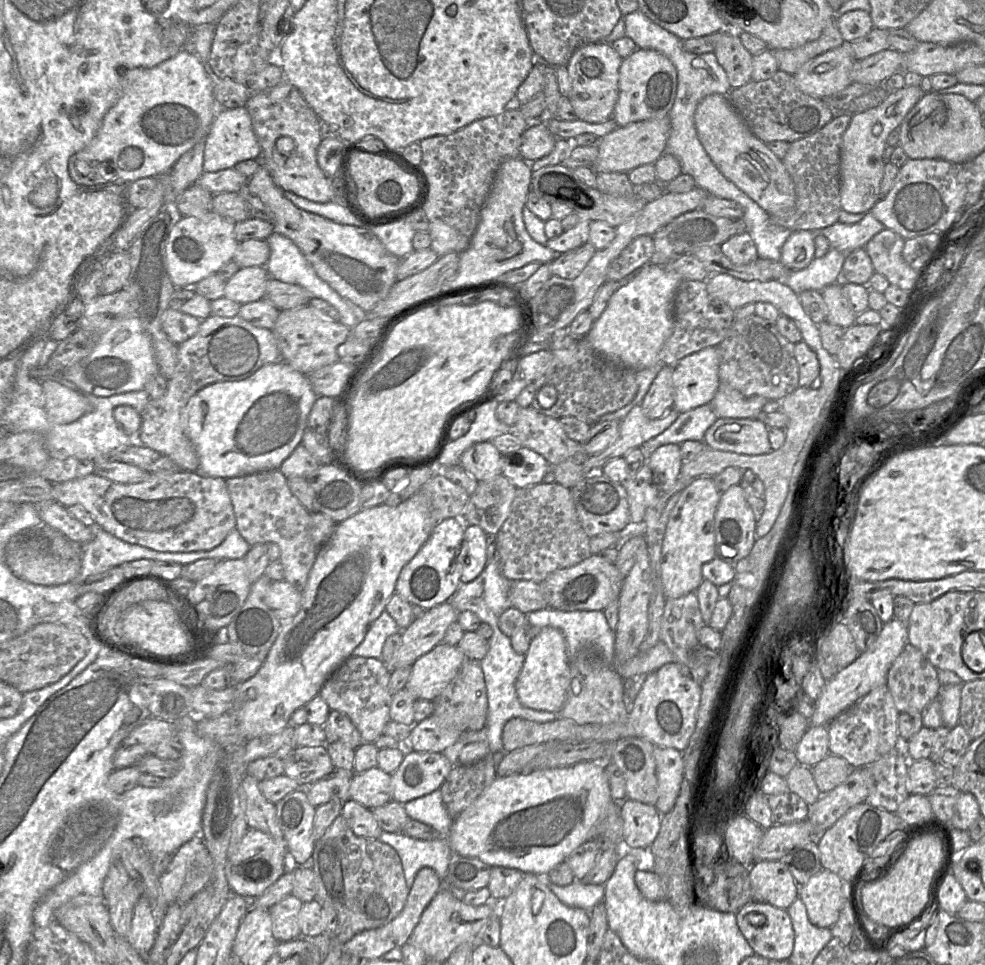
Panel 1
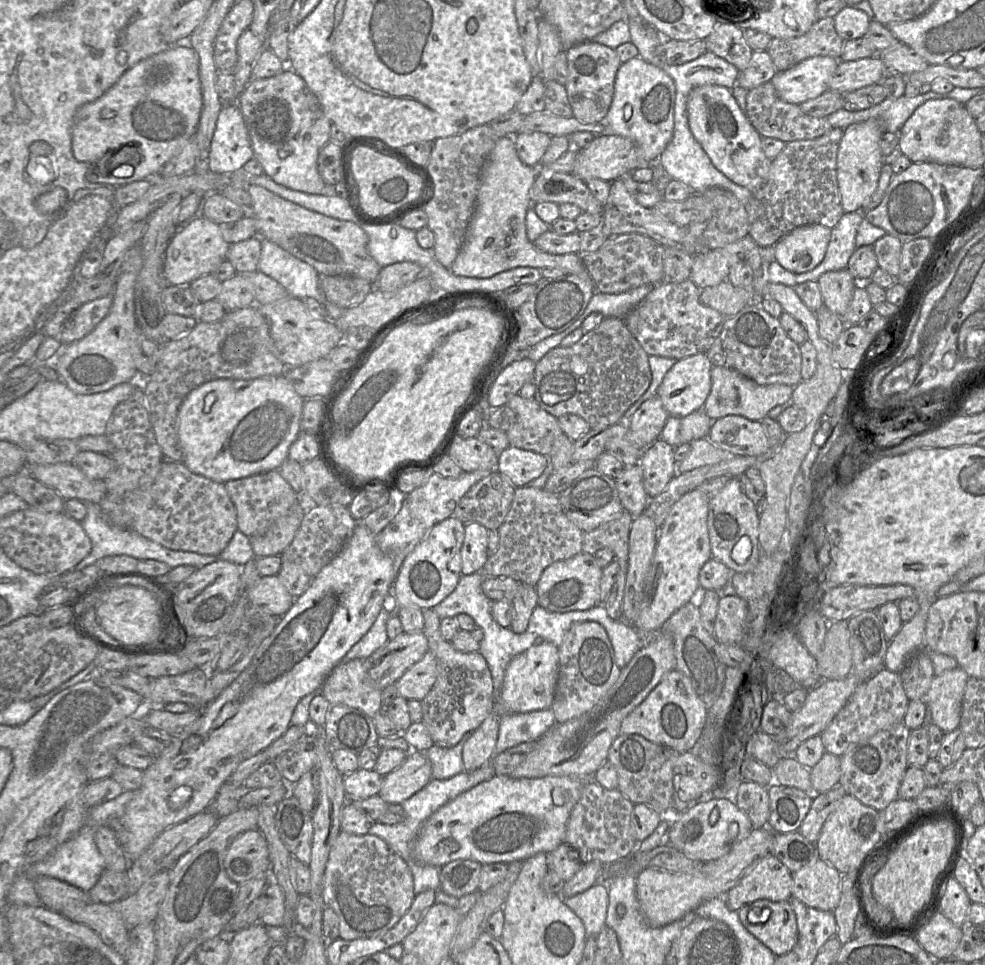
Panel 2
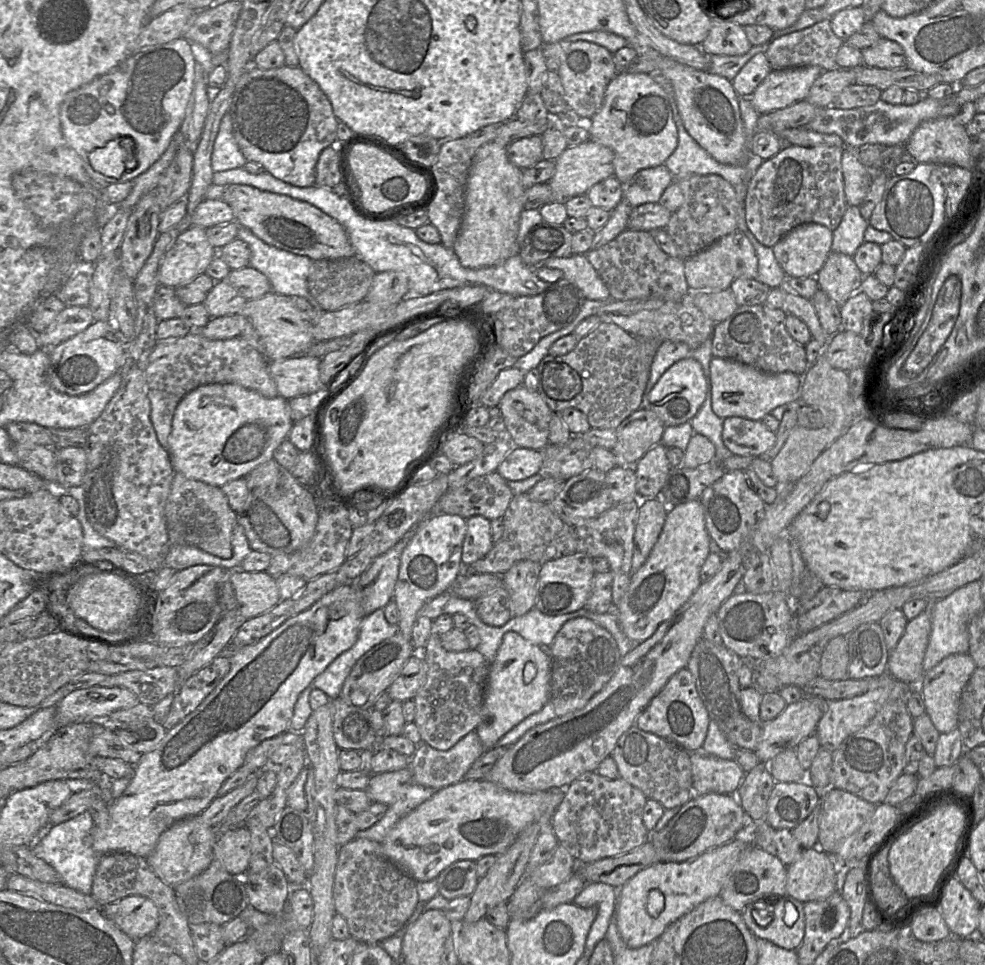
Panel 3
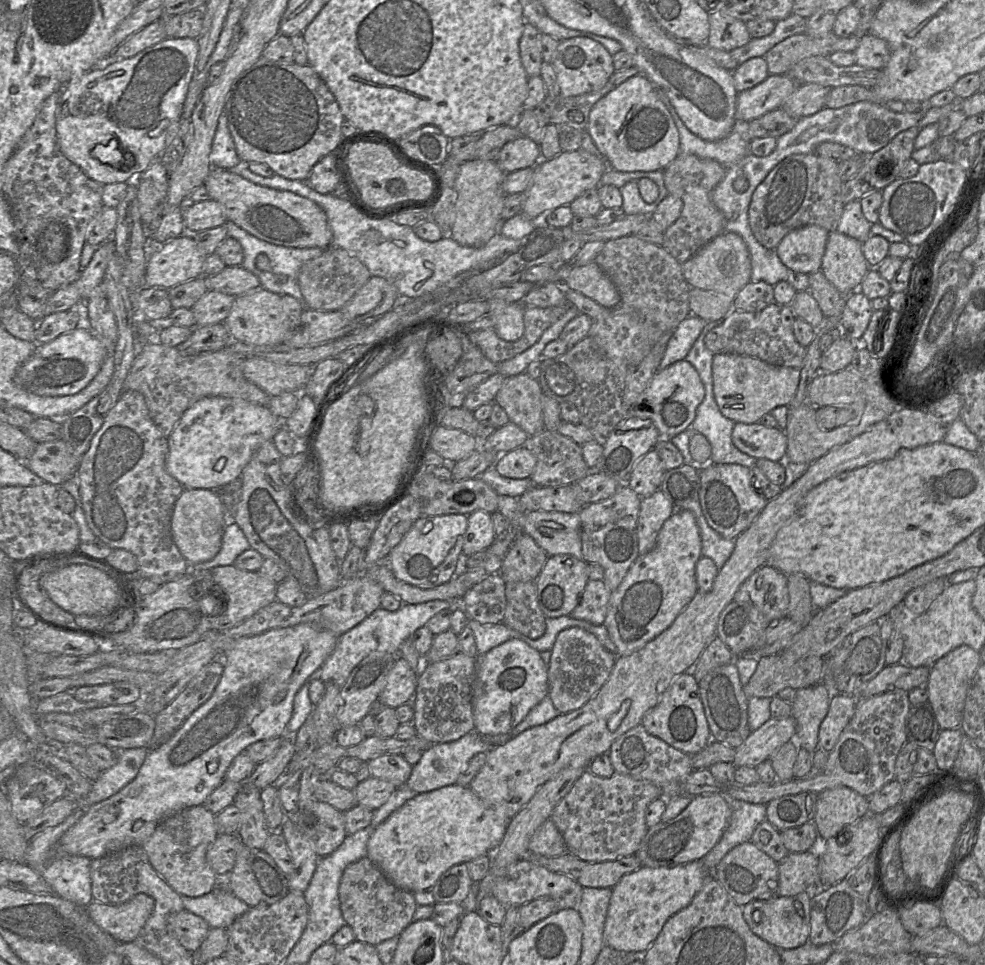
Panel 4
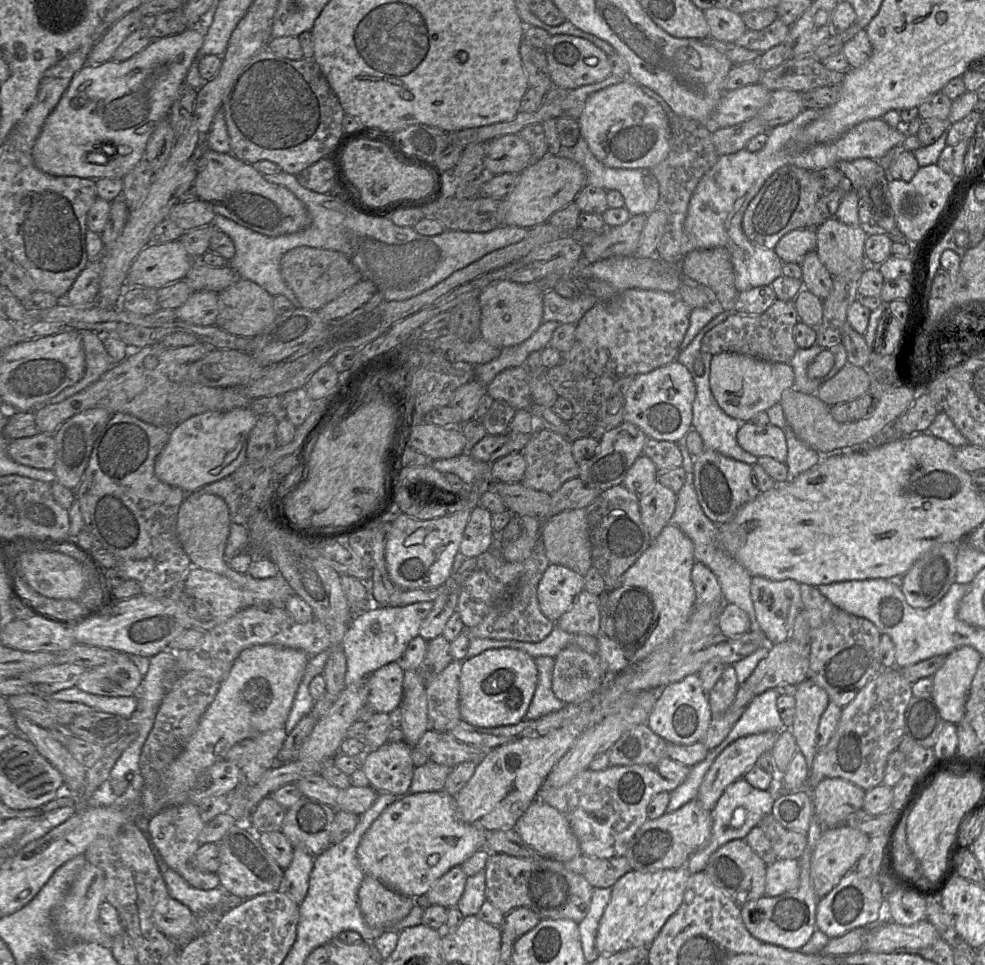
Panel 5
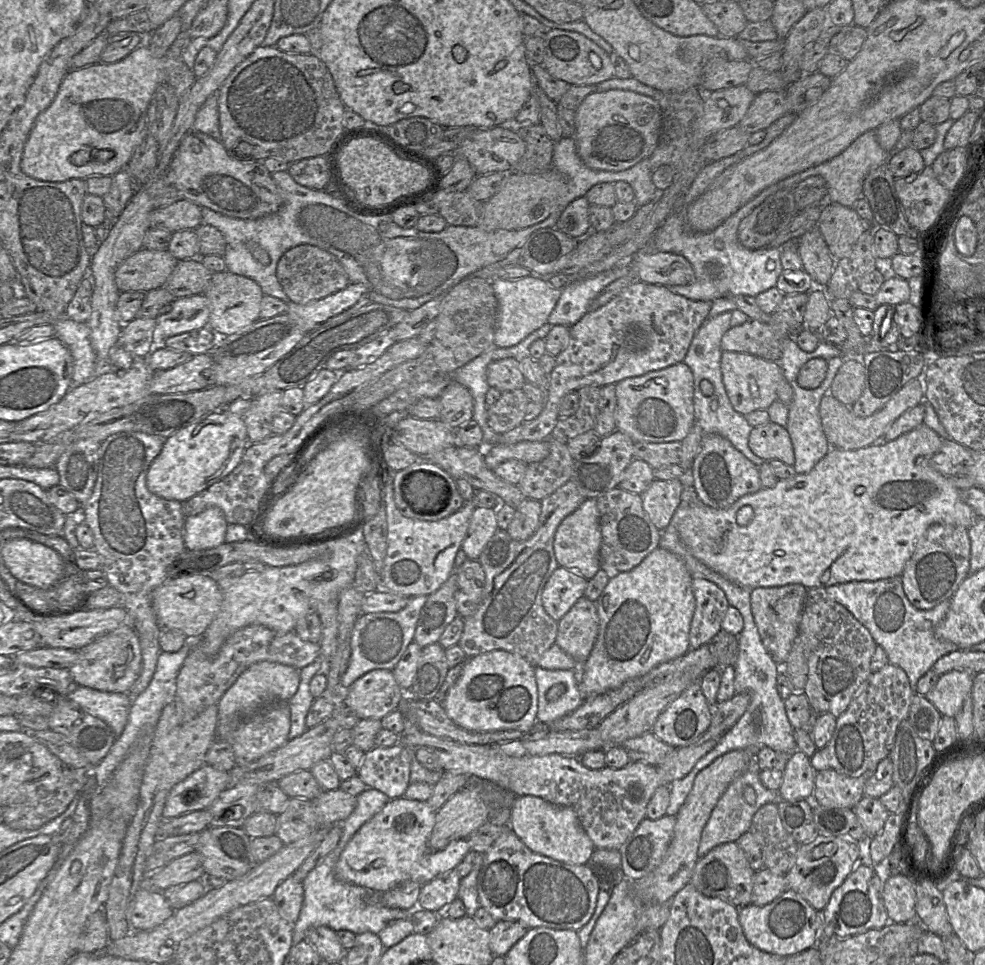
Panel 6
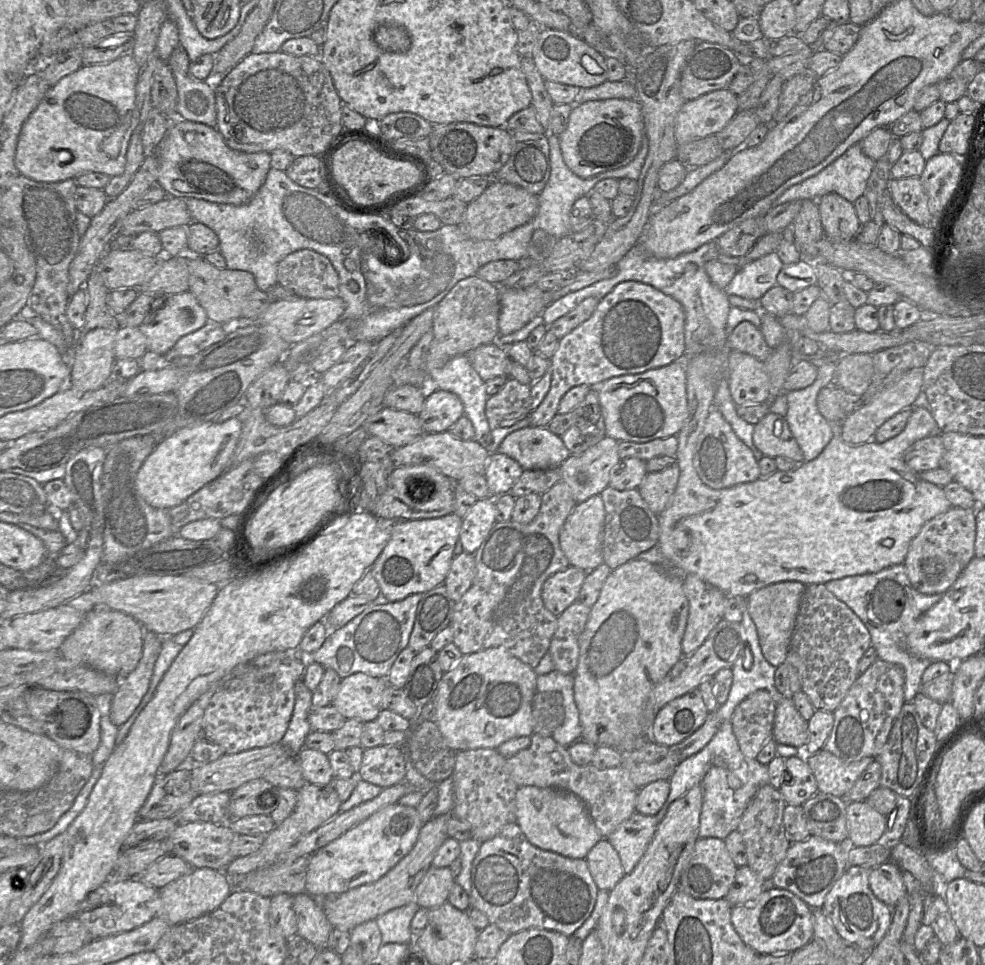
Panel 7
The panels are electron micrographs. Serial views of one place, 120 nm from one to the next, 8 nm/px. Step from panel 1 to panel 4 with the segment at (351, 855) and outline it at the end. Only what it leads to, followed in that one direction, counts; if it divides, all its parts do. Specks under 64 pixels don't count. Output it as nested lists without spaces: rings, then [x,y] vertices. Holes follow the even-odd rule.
[[[368,856],[349,864],[343,871],[339,901],[343,918],[353,929],[355,939],[374,946],[400,935],[413,921],[418,905],[414,893],[395,886]]]

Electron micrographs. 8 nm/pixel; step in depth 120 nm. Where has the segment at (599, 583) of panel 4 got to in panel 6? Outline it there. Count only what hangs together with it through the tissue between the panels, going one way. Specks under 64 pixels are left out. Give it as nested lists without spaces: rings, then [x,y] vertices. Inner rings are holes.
[[[582,596],[558,621],[555,640],[579,665],[586,662],[599,632],[599,616],[595,602]]]

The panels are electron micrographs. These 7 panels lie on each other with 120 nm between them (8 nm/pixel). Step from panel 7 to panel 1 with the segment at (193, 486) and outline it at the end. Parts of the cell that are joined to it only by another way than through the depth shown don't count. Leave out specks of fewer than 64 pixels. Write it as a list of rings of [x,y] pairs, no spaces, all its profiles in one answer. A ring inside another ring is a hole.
[[[286,362],[264,365],[240,381],[220,381],[205,386],[190,398],[184,410],[185,431],[199,457],[199,470],[194,472],[229,479],[279,469],[282,462],[302,443],[316,398],[308,376]]]

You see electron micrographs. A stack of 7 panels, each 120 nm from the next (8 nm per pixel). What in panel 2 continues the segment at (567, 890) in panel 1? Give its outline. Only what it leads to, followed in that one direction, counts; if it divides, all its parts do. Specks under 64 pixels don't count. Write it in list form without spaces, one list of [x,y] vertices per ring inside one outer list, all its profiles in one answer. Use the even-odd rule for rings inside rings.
[[[599,881],[584,892],[563,897],[564,903],[581,919],[587,937],[597,937],[605,926],[608,908],[608,888]]]

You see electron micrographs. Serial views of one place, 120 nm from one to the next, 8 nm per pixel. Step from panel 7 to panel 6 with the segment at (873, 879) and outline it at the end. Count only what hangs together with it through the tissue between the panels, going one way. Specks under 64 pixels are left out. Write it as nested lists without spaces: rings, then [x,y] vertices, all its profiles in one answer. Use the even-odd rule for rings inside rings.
[[[907,875],[889,876],[883,883],[882,901],[890,921],[906,923],[916,920],[915,883]]]

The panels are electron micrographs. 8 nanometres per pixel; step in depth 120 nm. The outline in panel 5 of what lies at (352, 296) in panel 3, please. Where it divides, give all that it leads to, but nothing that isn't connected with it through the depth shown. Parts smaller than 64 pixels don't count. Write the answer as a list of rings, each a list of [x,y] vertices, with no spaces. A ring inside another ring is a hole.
[[[300,246],[288,251],[280,261],[280,272],[287,286],[296,295],[300,307],[317,311],[335,300],[363,279],[359,269],[341,252]]]

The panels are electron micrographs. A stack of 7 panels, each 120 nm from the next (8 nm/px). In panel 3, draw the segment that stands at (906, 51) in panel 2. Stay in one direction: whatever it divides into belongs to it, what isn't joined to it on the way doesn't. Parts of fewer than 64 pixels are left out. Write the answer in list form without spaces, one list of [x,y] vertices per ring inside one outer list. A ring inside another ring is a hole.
[[[881,37],[873,46],[862,49],[863,64],[881,69],[898,69],[905,67],[904,49],[895,41]]]

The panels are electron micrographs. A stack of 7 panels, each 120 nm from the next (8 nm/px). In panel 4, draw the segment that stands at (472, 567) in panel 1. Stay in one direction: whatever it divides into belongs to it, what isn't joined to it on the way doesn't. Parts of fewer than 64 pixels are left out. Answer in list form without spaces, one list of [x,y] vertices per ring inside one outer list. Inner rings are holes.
[[[478,510],[468,515],[462,553],[471,556],[484,551],[492,545],[495,539],[496,534],[490,513]]]

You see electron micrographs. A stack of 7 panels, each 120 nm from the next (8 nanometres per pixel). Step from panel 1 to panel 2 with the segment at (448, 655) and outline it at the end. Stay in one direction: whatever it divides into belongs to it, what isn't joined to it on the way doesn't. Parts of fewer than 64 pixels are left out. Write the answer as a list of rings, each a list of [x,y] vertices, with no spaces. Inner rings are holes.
[[[427,651],[395,682],[398,695],[409,700],[421,701],[430,692],[438,676],[435,655]]]

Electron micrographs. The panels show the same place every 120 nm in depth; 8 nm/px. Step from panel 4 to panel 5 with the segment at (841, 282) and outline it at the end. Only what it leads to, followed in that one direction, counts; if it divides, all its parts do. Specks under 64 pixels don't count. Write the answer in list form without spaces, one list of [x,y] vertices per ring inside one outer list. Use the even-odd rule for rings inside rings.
[[[831,217],[816,229],[816,252],[820,262],[831,276],[864,270],[869,265],[865,259],[864,242],[871,230],[850,226]]]

